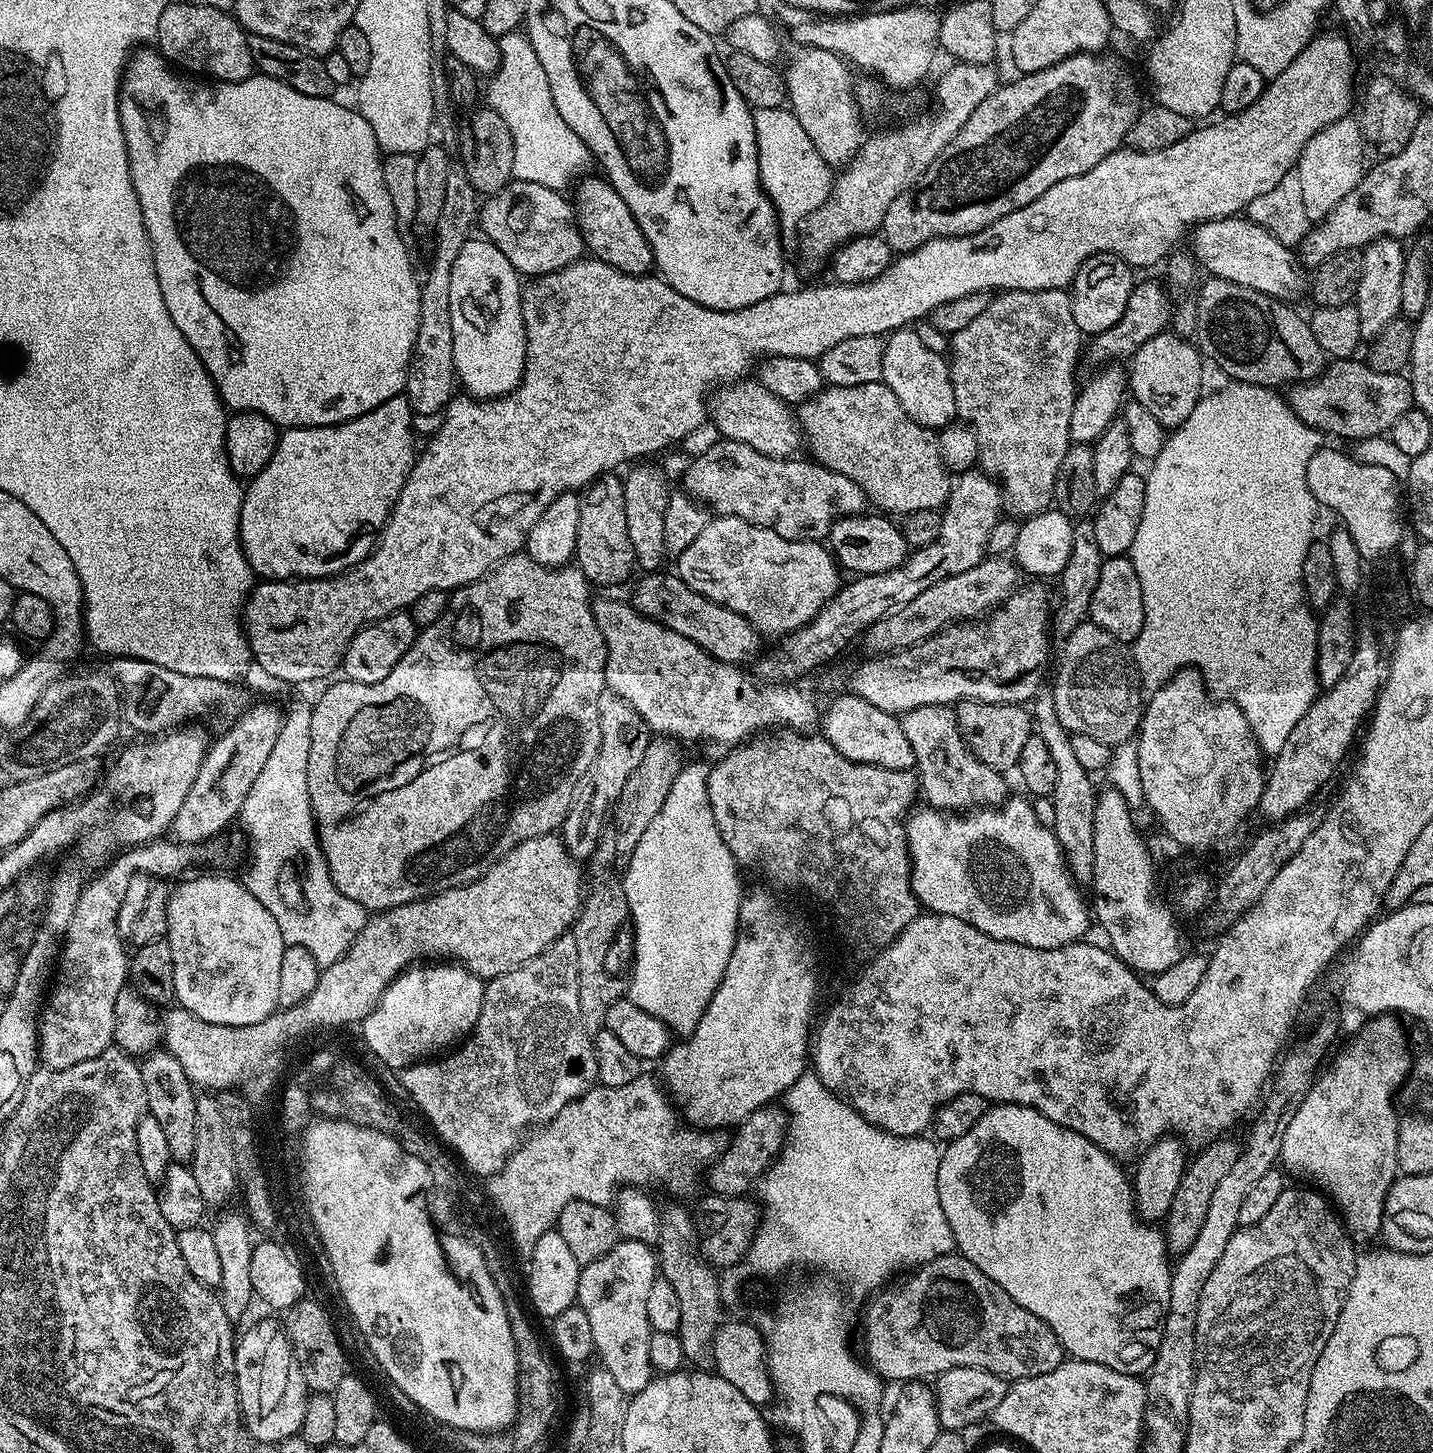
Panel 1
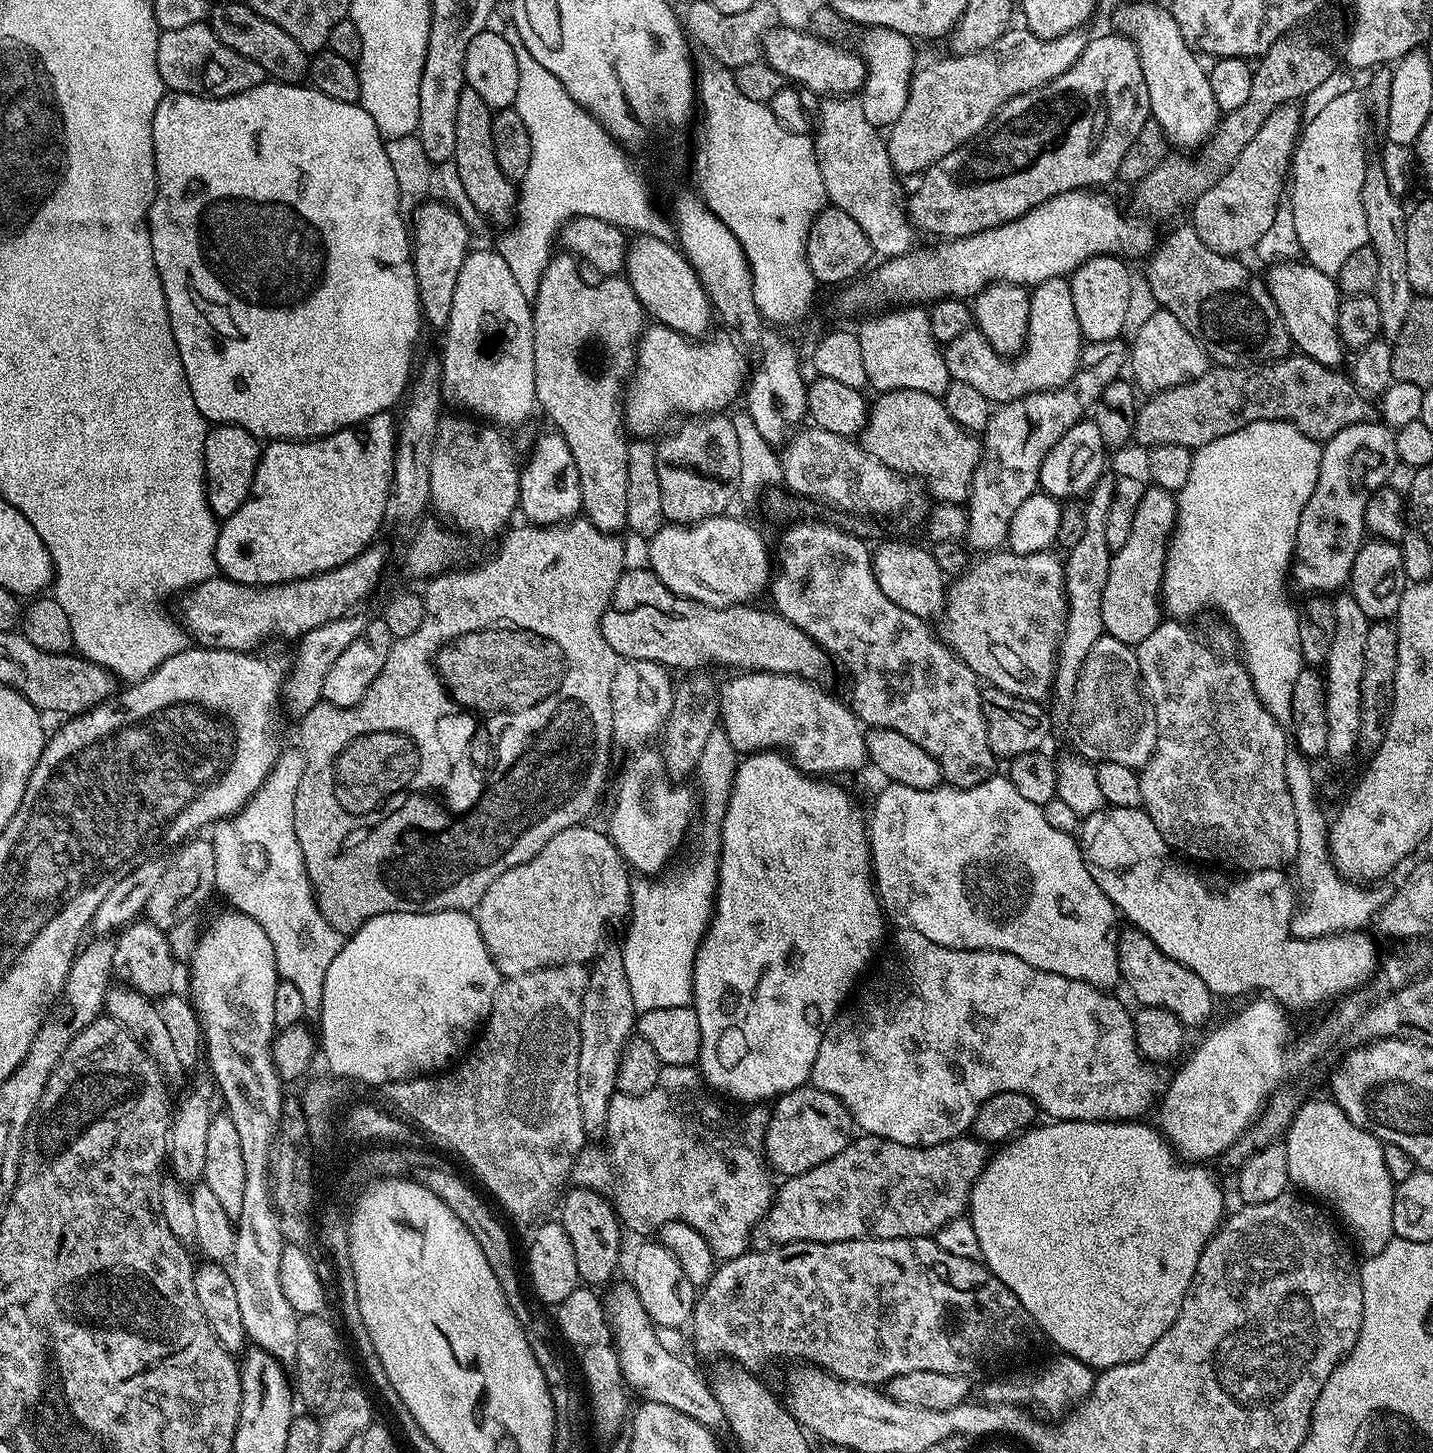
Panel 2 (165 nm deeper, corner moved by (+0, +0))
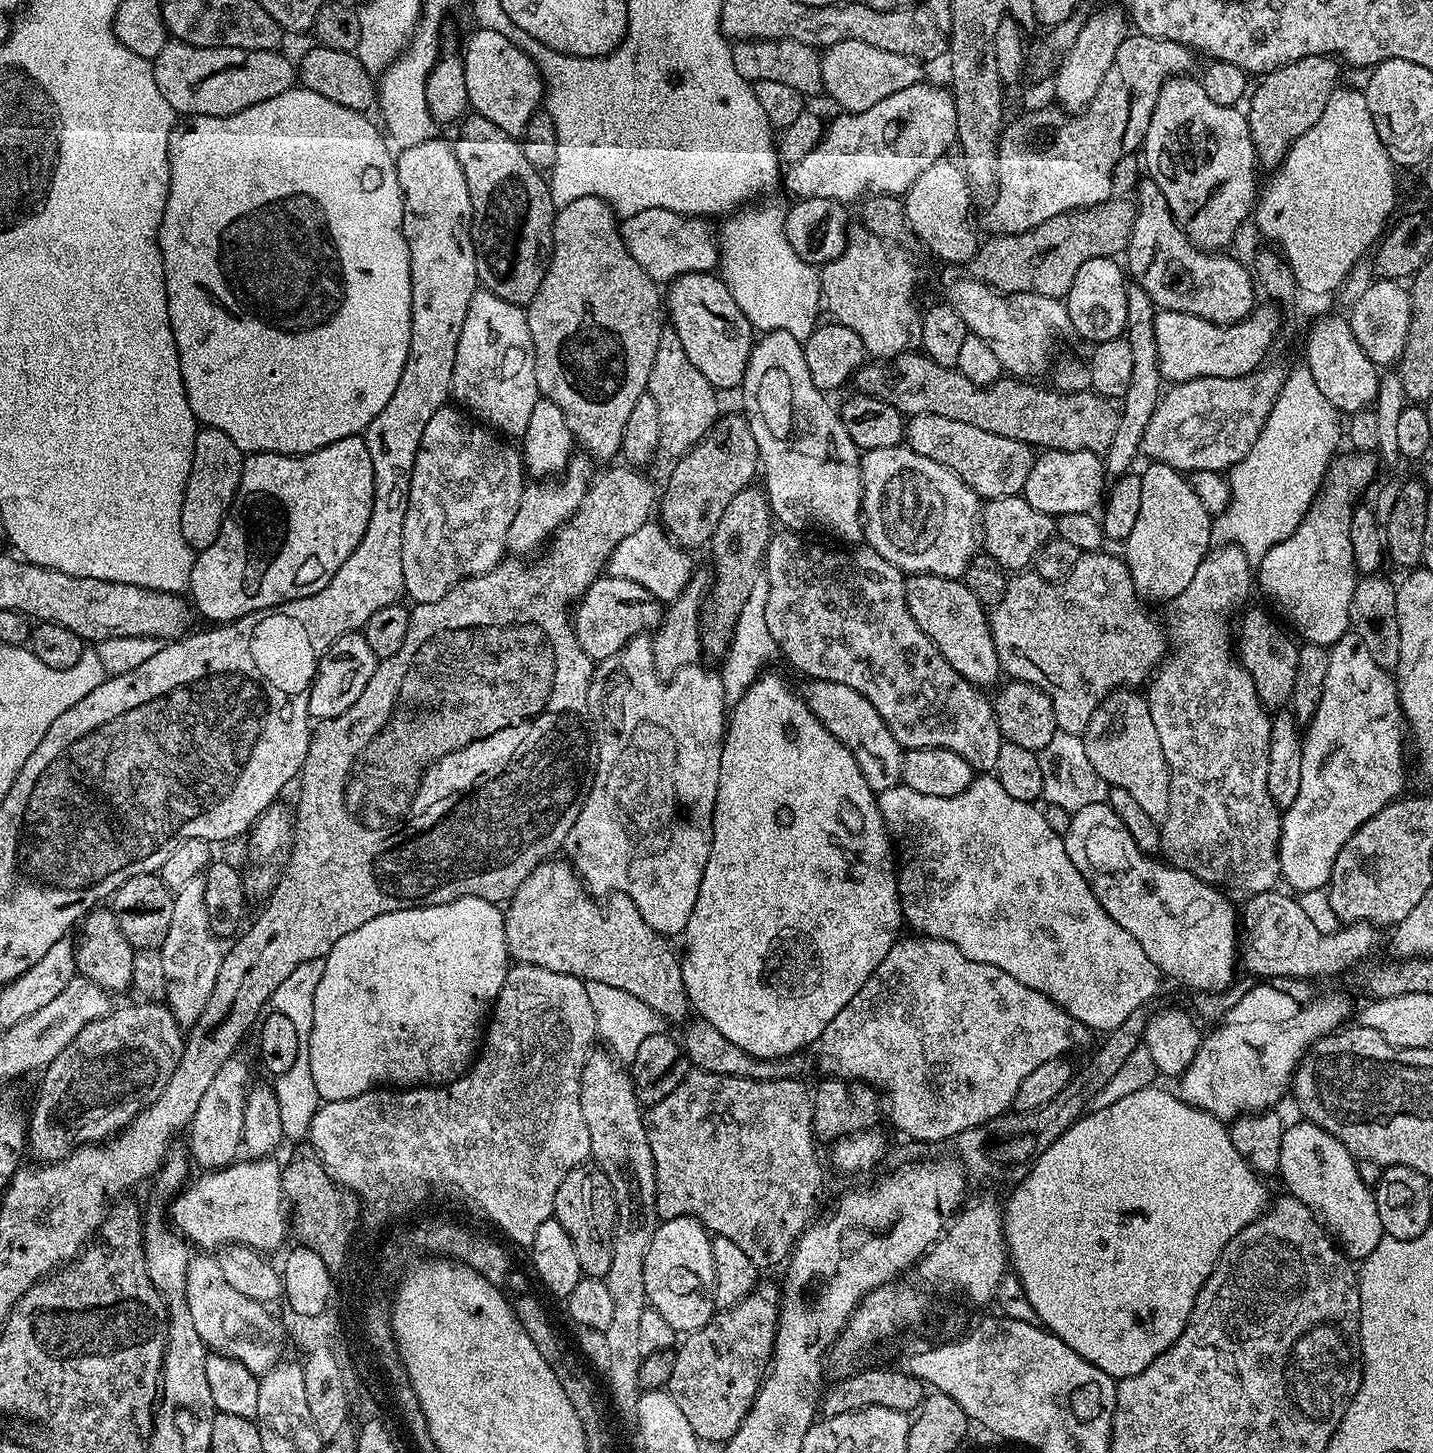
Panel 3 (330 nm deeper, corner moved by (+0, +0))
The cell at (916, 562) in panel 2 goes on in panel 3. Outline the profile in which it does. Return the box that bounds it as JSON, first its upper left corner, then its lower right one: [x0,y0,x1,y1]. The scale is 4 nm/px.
[904,572,1002,686]

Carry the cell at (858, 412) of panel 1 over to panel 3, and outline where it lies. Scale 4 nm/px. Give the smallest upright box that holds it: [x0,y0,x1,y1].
[906,414,1034,501]

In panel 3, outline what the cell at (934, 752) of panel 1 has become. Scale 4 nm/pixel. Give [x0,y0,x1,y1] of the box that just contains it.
[764,530,1002,773]

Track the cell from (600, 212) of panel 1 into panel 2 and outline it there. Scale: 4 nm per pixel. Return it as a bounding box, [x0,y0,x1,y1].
[623,234,714,338]

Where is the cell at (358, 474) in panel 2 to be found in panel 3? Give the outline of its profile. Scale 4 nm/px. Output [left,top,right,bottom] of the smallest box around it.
[187,435,374,622]

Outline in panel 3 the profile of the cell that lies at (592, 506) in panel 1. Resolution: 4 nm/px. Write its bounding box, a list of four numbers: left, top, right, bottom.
[526,196,665,461]

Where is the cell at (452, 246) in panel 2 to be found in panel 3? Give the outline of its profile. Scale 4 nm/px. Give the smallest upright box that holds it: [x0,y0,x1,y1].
[274,138,478,658]

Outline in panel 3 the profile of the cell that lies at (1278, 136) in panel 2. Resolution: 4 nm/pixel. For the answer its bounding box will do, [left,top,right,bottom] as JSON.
[1246,55,1341,170]

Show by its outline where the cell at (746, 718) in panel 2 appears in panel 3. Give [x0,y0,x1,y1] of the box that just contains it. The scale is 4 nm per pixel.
[802,679,905,794]

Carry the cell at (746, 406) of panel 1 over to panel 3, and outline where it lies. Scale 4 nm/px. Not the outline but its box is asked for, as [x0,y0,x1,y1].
[860,446,981,580]

